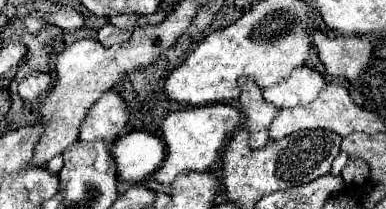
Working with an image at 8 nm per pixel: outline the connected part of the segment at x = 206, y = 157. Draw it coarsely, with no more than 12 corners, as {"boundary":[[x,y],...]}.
{"boundary":[[232,105],[174,111],[160,125],[168,151],[154,173],[206,171],[224,151],[240,111]]}

